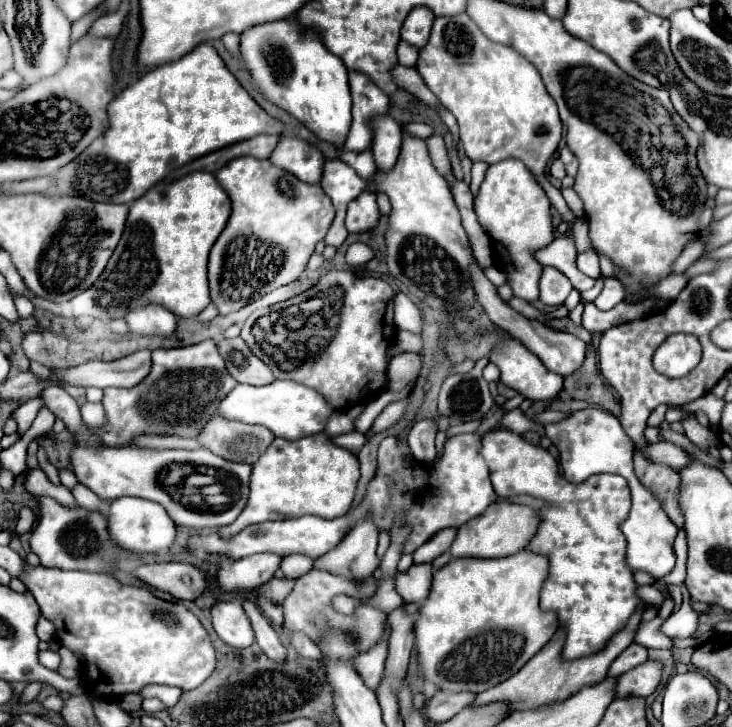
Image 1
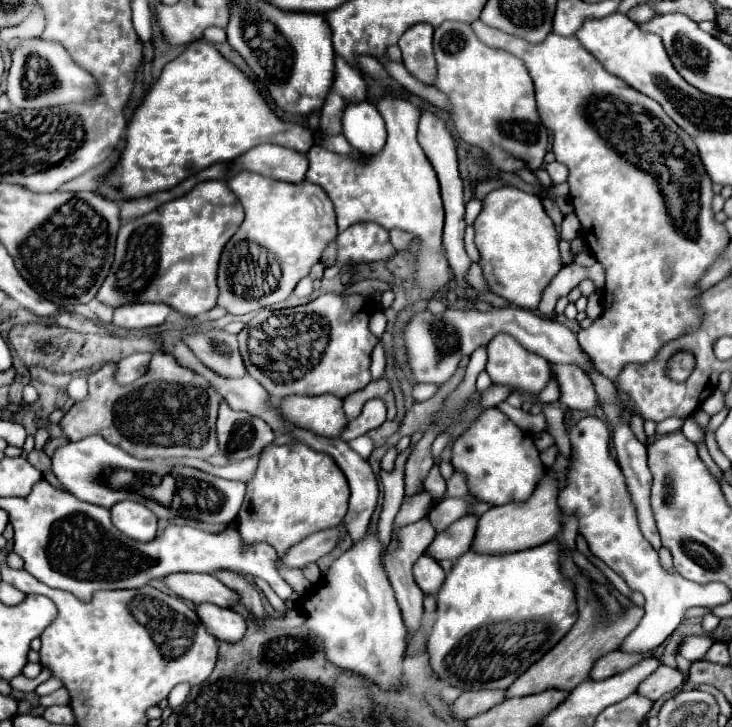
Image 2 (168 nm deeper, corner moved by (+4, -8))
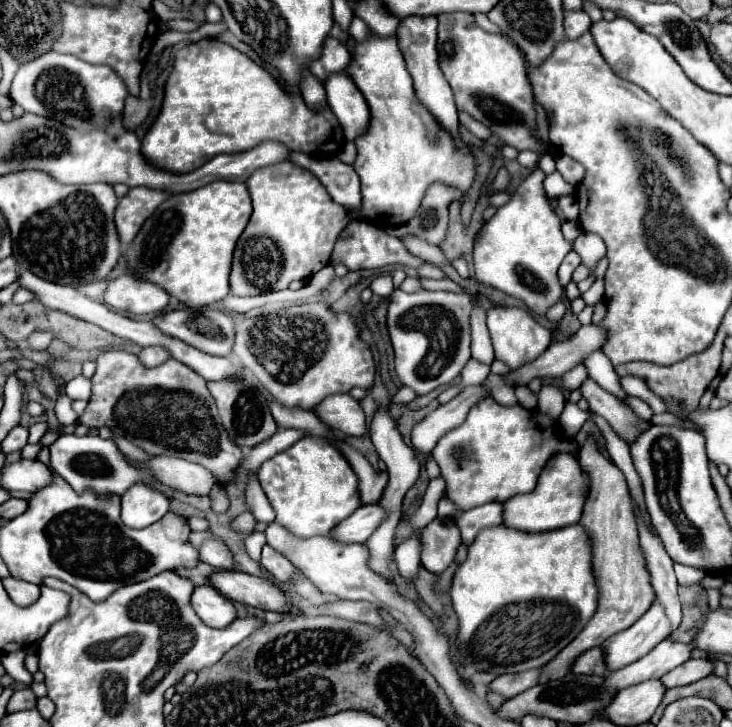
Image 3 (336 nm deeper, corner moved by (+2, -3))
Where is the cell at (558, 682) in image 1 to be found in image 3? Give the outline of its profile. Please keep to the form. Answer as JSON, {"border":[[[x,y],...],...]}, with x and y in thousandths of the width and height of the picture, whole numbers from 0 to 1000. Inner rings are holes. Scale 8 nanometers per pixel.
{"border":[[[806,600],[792,616],[790,633],[806,655],[806,682],[801,688],[792,721],[801,724],[801,729],[809,737],[811,790],[820,812],[820,825],[817,825],[817,839],[809,847],[809,853],[801,858],[801,864],[773,889],[773,894],[768,894],[754,911],[743,916],[746,922],[740,924],[738,938],[751,938],[773,930],[779,924],[781,911],[798,894],[820,889],[828,878],[833,878],[844,867],[861,864],[893,828],[888,787],[883,781],[883,770],[872,748],[872,721],[866,710],[866,693],[850,646],[820,622],[811,600]]]}

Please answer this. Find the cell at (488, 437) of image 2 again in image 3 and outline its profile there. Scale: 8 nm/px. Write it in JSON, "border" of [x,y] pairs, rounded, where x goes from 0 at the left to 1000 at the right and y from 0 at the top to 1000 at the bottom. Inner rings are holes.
{"border":[[[675,547],[650,553],[634,583],[607,597],[590,619],[590,630],[609,663],[607,680],[628,704],[667,693],[691,691],[705,680],[730,674],[749,630],[762,622],[781,622],[781,605],[773,602],[757,575],[738,575],[738,564],[719,564],[710,556],[686,558]]]}

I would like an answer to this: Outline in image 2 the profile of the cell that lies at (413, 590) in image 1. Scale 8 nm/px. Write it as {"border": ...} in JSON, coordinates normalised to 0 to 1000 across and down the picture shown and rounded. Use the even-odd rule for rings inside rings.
{"border":[[[577,763],[568,777],[566,777],[566,796],[568,796],[568,805],[579,813],[579,818],[593,818],[598,816],[601,805],[607,802],[607,785],[604,780],[598,777],[598,772]]]}

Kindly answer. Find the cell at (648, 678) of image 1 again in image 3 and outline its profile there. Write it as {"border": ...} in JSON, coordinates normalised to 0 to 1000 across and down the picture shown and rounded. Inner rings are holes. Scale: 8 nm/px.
{"border":[[[959,905],[959,908],[940,908],[932,916],[915,922],[913,927],[904,930],[904,938],[910,946],[921,946],[921,944],[934,944],[934,941],[945,941],[954,938],[959,933],[964,933],[964,927],[975,924],[975,913],[970,905]]]}

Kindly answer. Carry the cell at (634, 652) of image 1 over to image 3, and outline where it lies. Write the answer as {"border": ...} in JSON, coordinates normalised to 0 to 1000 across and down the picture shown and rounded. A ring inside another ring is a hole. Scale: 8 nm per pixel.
{"border":[[[809,891],[792,900],[792,905],[787,905],[779,916],[781,927],[814,927],[814,930],[825,930],[828,927],[828,911],[822,902],[820,891]]]}

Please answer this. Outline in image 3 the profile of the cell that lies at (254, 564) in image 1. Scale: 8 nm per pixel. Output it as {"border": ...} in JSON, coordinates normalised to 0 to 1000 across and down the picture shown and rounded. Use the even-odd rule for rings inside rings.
{"border":[[[519,693],[492,696],[481,710],[467,715],[448,737],[470,748],[500,746],[500,740],[505,740],[505,735],[519,724],[522,713],[527,713],[527,704]]]}

